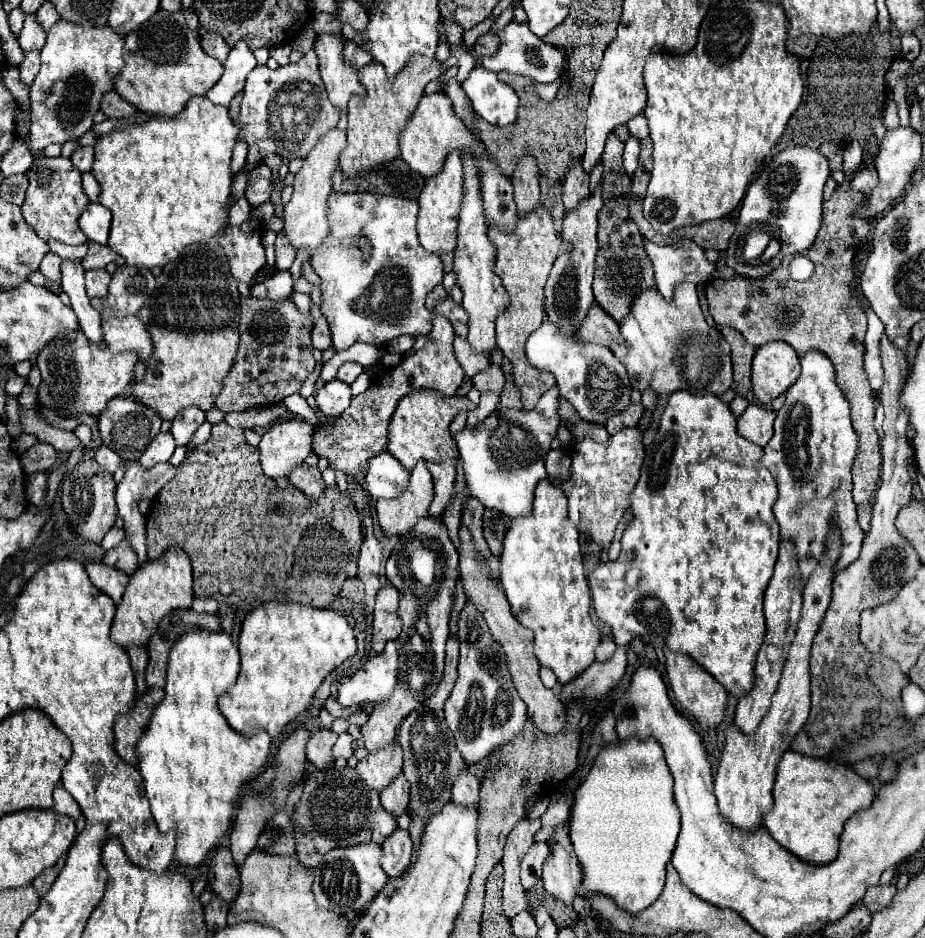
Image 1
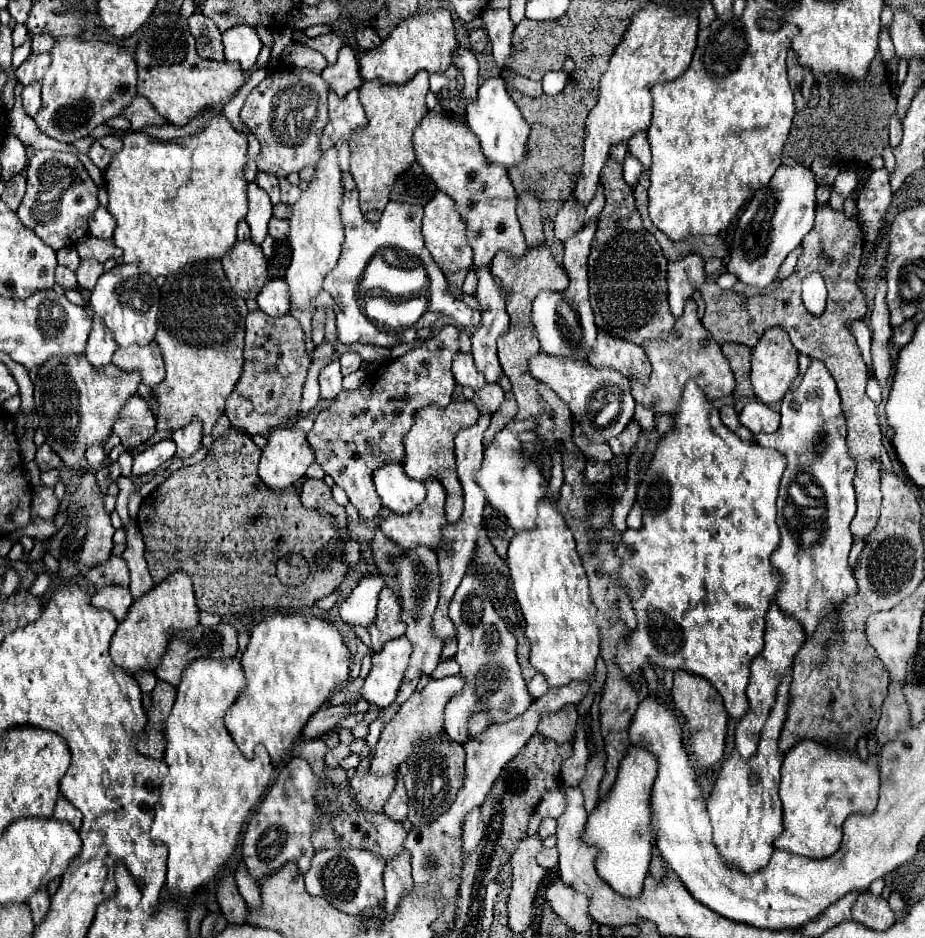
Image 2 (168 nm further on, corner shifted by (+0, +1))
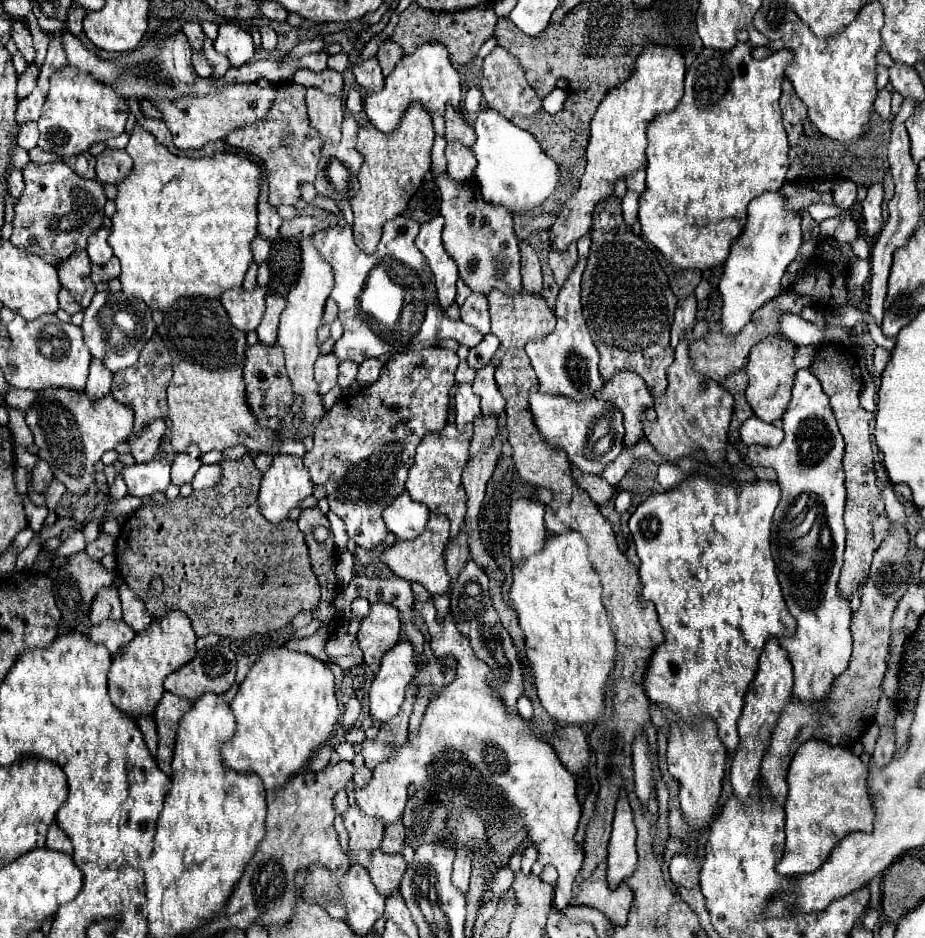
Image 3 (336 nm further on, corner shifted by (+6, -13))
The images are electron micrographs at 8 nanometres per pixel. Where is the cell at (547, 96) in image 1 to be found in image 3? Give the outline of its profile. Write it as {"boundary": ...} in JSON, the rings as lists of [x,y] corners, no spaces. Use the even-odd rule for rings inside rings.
{"boundary":[[[500,46],[494,48],[486,58],[484,58],[484,72],[482,72],[482,94],[488,104],[488,108],[498,110],[506,118],[512,114],[534,114],[542,108],[540,96],[534,92],[534,88],[526,82],[522,68],[518,66],[516,58],[502,50]]]}

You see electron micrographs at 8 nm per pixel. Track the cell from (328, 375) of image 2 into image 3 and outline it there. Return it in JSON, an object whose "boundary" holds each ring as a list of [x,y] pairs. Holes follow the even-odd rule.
{"boundary":[[[326,354],[326,356],[320,356],[316,360],[316,382],[318,382],[318,394],[324,396],[328,394],[334,386],[336,386],[336,376],[338,376],[338,360],[334,354]]]}

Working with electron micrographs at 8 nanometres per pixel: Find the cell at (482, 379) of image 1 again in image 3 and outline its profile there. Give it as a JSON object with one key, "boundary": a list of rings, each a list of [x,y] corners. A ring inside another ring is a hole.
{"boundary":[[[480,416],[474,420],[474,438],[470,444],[470,454],[480,454],[484,452],[496,434],[496,416]]]}

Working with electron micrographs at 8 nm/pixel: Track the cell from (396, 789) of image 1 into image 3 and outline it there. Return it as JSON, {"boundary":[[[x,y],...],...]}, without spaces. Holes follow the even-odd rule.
{"boundary":[[[398,820],[398,824],[390,824],[390,828],[384,830],[384,840],[382,840],[382,850],[390,854],[398,854],[404,846],[404,824]]]}

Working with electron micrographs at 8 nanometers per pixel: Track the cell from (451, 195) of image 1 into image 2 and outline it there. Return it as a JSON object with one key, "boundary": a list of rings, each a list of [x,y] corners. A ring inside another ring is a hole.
{"boundary":[[[436,192],[434,198],[424,206],[424,224],[422,224],[422,234],[426,240],[426,246],[440,266],[444,274],[454,274],[458,270],[468,270],[472,268],[472,248],[466,242],[466,230],[462,218],[454,212],[452,198],[448,198],[444,192]]]}

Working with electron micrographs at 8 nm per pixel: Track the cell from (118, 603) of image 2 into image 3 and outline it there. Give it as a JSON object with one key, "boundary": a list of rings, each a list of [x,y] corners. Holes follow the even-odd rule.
{"boundary":[[[104,620],[102,624],[92,626],[88,636],[94,642],[106,644],[110,654],[116,654],[120,650],[120,646],[130,642],[136,634],[132,632],[132,628],[126,628],[124,620]]]}

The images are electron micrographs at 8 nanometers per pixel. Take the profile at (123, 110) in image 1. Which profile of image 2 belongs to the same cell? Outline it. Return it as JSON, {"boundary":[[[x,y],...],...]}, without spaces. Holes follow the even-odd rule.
{"boundary":[[[136,96],[134,102],[128,106],[128,110],[124,110],[124,116],[132,122],[134,130],[142,130],[144,126],[164,126],[168,124],[164,116],[160,116],[154,106],[150,104],[150,100]]]}

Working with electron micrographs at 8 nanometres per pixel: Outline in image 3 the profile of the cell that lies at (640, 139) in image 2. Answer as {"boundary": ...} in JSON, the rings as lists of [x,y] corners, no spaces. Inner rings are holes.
{"boundary":[[[640,168],[638,172],[634,172],[634,174],[630,174],[630,176],[626,176],[626,186],[630,188],[630,190],[636,190],[638,194],[644,190],[644,168]]]}

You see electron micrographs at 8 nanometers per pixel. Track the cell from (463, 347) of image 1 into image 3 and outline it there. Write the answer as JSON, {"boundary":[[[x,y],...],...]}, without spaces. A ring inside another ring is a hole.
{"boundary":[[[462,382],[456,390],[456,426],[462,430],[466,424],[474,422],[480,416],[480,400],[472,392],[472,384]]]}

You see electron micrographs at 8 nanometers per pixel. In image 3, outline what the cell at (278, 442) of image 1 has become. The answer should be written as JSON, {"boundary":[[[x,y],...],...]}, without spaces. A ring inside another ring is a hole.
{"boundary":[[[276,454],[260,480],[258,506],[262,516],[274,524],[282,522],[302,498],[312,494],[312,486],[314,484],[302,458]]]}

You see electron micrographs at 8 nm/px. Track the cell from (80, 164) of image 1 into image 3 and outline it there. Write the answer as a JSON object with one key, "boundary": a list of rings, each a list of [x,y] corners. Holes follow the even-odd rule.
{"boundary":[[[106,148],[96,156],[96,176],[102,184],[114,184],[122,180],[132,168],[132,158],[126,150],[110,150]]]}

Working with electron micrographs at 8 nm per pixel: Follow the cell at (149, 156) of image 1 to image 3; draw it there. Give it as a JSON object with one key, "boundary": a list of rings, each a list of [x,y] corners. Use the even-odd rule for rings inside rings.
{"boundary":[[[134,128],[126,152],[134,160],[134,166],[124,180],[116,182],[116,214],[112,216],[108,236],[108,244],[122,264],[122,272],[118,276],[122,292],[142,298],[152,310],[168,310],[178,298],[220,298],[220,294],[228,288],[240,286],[252,262],[250,242],[258,234],[258,166],[250,158],[222,152],[210,158],[174,156],[142,128]]]}

